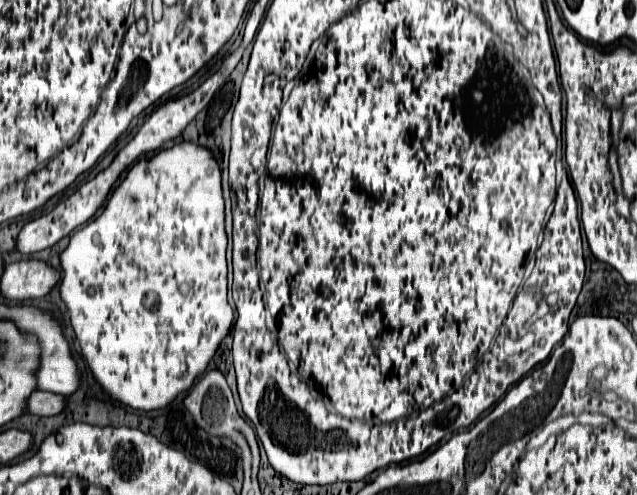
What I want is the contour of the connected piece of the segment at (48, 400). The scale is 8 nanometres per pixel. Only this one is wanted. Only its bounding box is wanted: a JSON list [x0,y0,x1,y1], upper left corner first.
[27,390,65,416]

